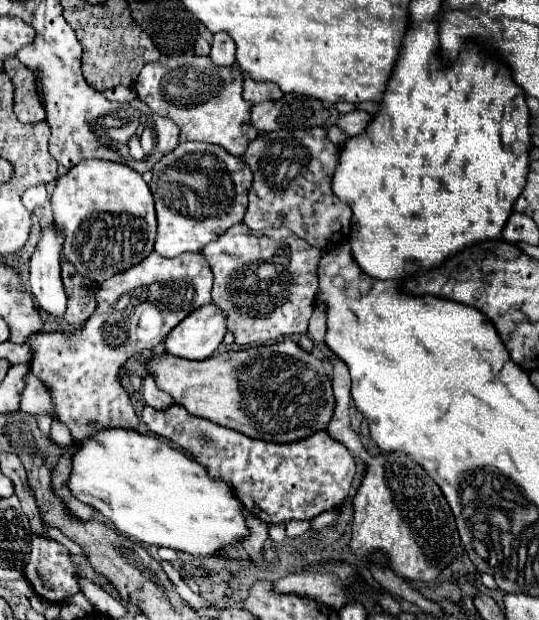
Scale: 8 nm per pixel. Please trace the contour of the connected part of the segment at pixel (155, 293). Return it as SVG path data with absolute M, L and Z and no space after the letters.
M151 253L145 261L133 265L125 273L117 273L115 277L103 281L97 291L97 309L93 317L85 321L83 327L75 331L53 331L53 333L33 333L27 337L27 345L31 349L31 371L49 385L55 415L69 427L73 439L81 441L93 435L99 429L109 427L125 427L137 429L137 415L129 401L127 391L121 387L117 371L125 361L143 349L153 349L161 343L167 333L179 325L189 313L211 303L211 287L213 287L213 271L207 265L201 253L185 253L175 259L165 259L159 253Z

